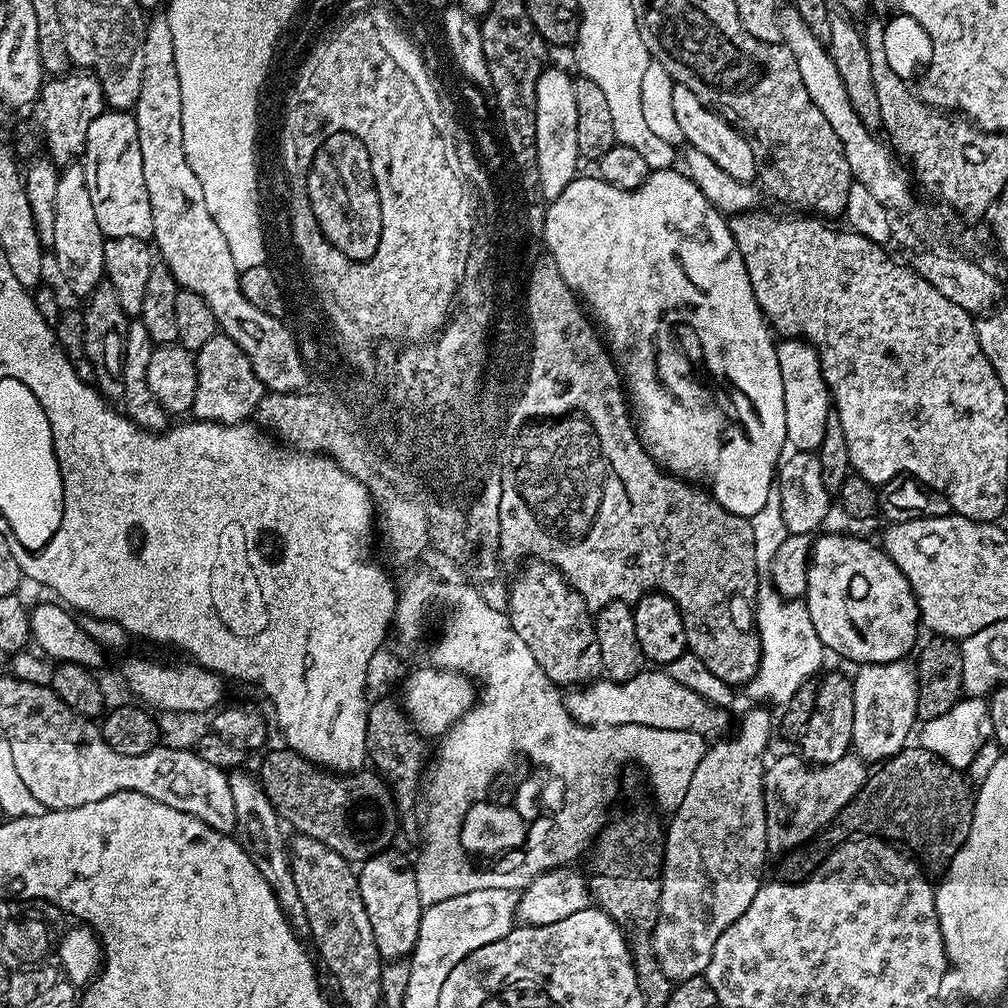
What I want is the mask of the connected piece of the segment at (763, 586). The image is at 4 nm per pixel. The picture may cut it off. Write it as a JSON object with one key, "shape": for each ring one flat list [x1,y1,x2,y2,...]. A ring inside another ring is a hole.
{"shape":[[772,485,765,505,758,510,756,515,749,517,749,520,754,533,756,571,757,575,761,577,757,583,754,597,754,623,760,638,760,662,758,674,744,686,744,692,752,699,753,703,774,702,777,706,783,706,788,704,799,686,821,671,820,666,824,656,826,657,826,649,821,639,818,638,817,631,810,619,807,603,796,598,785,599,775,590,769,578,774,554,789,536,782,519,779,485]]}

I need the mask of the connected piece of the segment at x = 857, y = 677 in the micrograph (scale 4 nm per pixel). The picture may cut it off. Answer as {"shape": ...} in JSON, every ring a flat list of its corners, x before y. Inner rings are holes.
{"shape":[[907,659,889,664,861,664,852,676,854,686,854,734,852,748,865,762,887,761,909,743,908,735,918,724,916,711,920,682,915,663],[909,663,909,664,908,664]]}

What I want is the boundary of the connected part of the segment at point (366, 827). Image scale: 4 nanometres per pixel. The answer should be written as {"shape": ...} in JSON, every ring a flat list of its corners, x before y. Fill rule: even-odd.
{"shape":[[279,746,268,756,268,781,263,781,270,805,281,821,297,833,317,839,342,858,351,862,363,862,380,852,393,847,392,839,398,836,398,805,394,793,384,777,372,770,357,770,351,774,340,774,312,764,287,746]]}

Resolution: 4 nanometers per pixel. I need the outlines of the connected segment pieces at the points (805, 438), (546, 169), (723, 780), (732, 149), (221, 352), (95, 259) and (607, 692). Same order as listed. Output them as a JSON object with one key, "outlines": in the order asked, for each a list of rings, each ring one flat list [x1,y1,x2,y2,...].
{"outlines":[[[803,338,781,339,776,353,778,370,782,370,782,398,786,402,787,443,798,452,816,452,822,446,830,415,830,393,820,369,818,354]],[[545,67,538,78,536,91,536,145,538,146,538,162,534,173,540,184,539,195,551,202,570,186,570,182,578,175,576,163,582,157,578,150,578,105,574,103,574,86,576,80,568,77,560,68]],[[767,707,750,708,740,720,740,733,737,736,717,739,713,748,705,747,704,757,686,789,682,804,671,813,672,821,666,824,660,913,652,931,652,949,662,974,674,982,707,973,714,942,722,938,722,930,726,930,726,926,738,922,738,918,746,914,746,906,754,902,754,894,758,894,765,879,764,859,769,859,770,853,764,809,764,751,768,748,772,728,774,732,774,716,772,720]],[[673,83,672,97,674,106,672,107,672,119,675,127,680,127,680,132,689,141,691,147,702,150,714,166,722,166,726,174,735,180,752,182,757,179,756,163,754,162,754,150,750,150,750,142,744,137,735,126,727,124,716,112,712,112,704,103,696,97,694,90,686,86]],[[218,334,195,353,198,370,198,394,194,396,191,415,216,424,238,424,253,415,266,394,264,383,254,374,250,358,229,336]],[[73,162,59,173,57,194,54,197,54,242,51,251,56,252,56,264,68,284,81,298,90,296,105,277,104,232,95,217,83,163]],[[645,670,639,672,634,678,629,680,610,680,607,678,597,678,591,684,576,686,567,693,566,703,569,714,580,724,592,725,594,727,610,726,646,726,657,728,658,730,696,732,701,738,720,738,729,731,728,715,729,709,720,708,717,704,712,704,702,694,694,694,694,690,686,690,682,682,674,682,674,678,668,676,664,670]]]}

